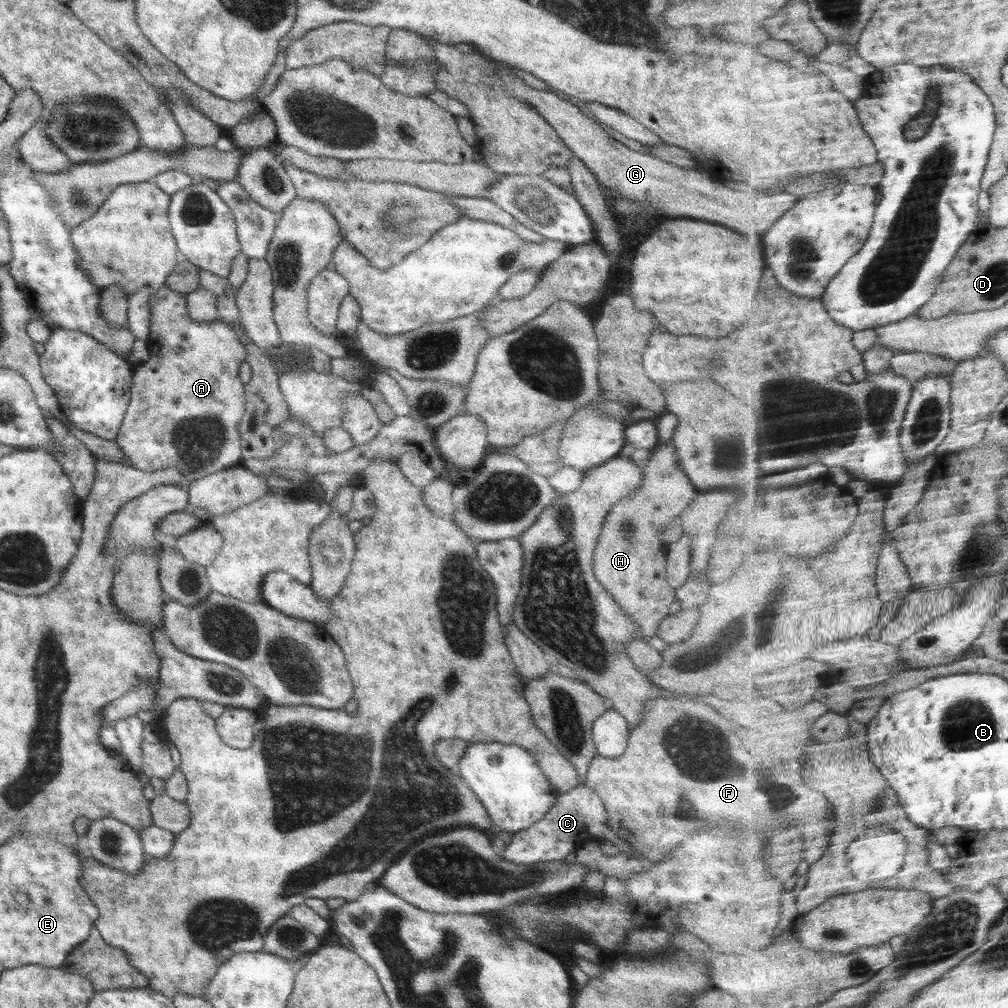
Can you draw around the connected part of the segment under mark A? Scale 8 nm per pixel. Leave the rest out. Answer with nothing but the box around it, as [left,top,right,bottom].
[115,284,246,481]

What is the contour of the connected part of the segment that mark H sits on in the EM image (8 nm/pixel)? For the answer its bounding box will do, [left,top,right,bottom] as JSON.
[594,440,698,637]

